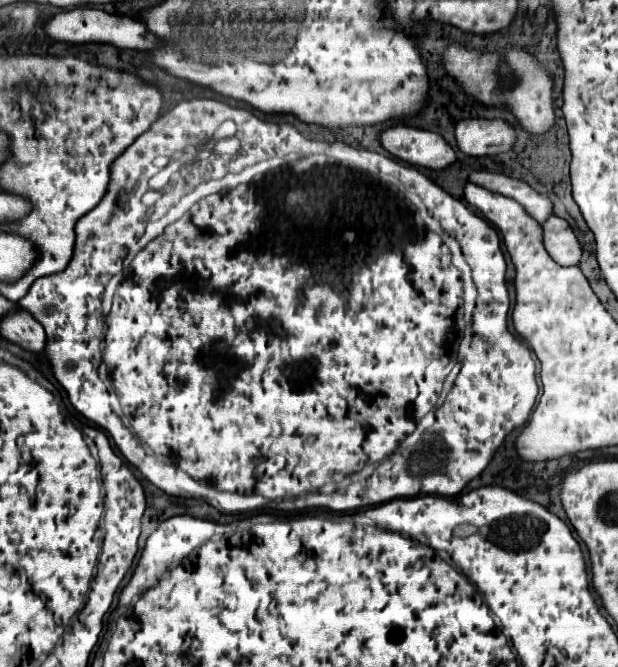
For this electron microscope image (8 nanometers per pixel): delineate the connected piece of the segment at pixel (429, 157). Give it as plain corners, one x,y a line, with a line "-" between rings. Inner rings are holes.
406,124
386,126
380,134
380,144
392,156
412,166
440,170
456,160
454,150
444,142
440,134

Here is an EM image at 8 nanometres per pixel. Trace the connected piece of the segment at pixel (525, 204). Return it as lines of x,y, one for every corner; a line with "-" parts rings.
470,172
470,182
484,186
492,192
498,192
502,196
514,198
534,220
544,222
552,214
552,204
546,196
538,194
534,188
530,188
522,180
514,180
504,174
492,174
492,172

